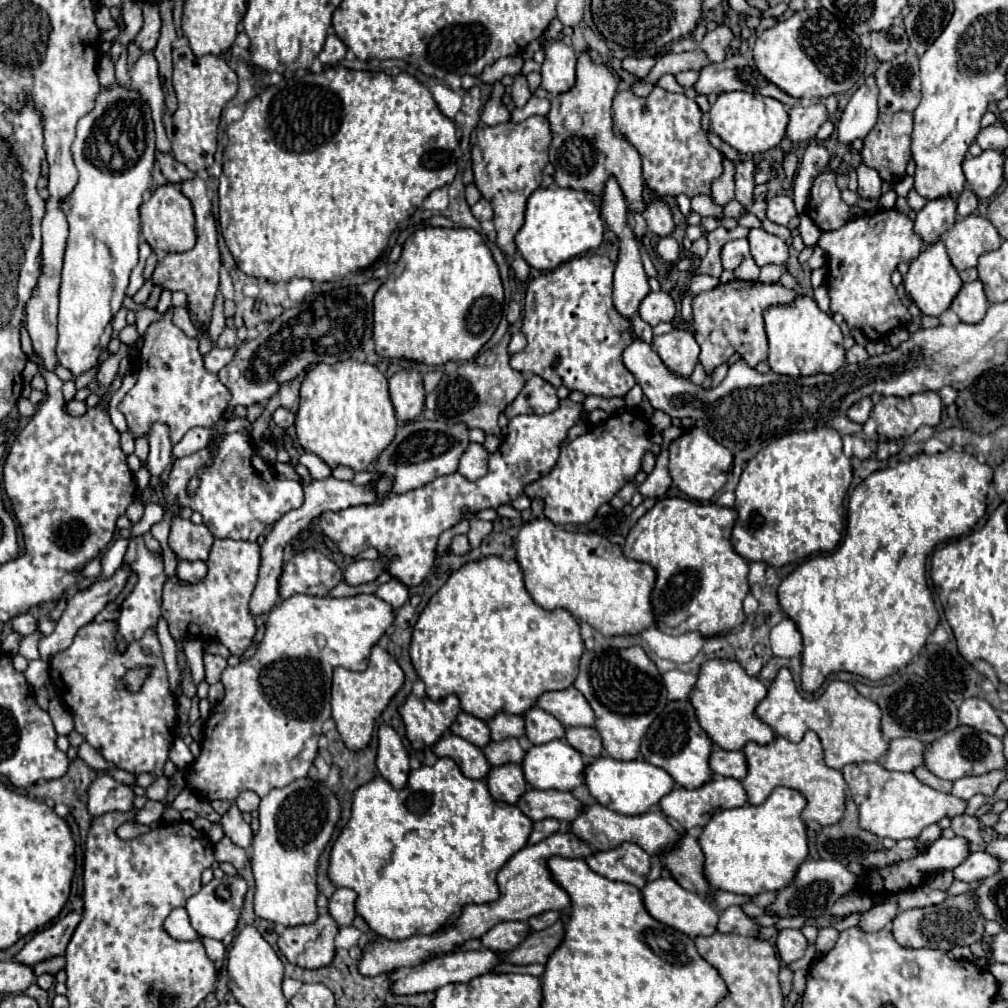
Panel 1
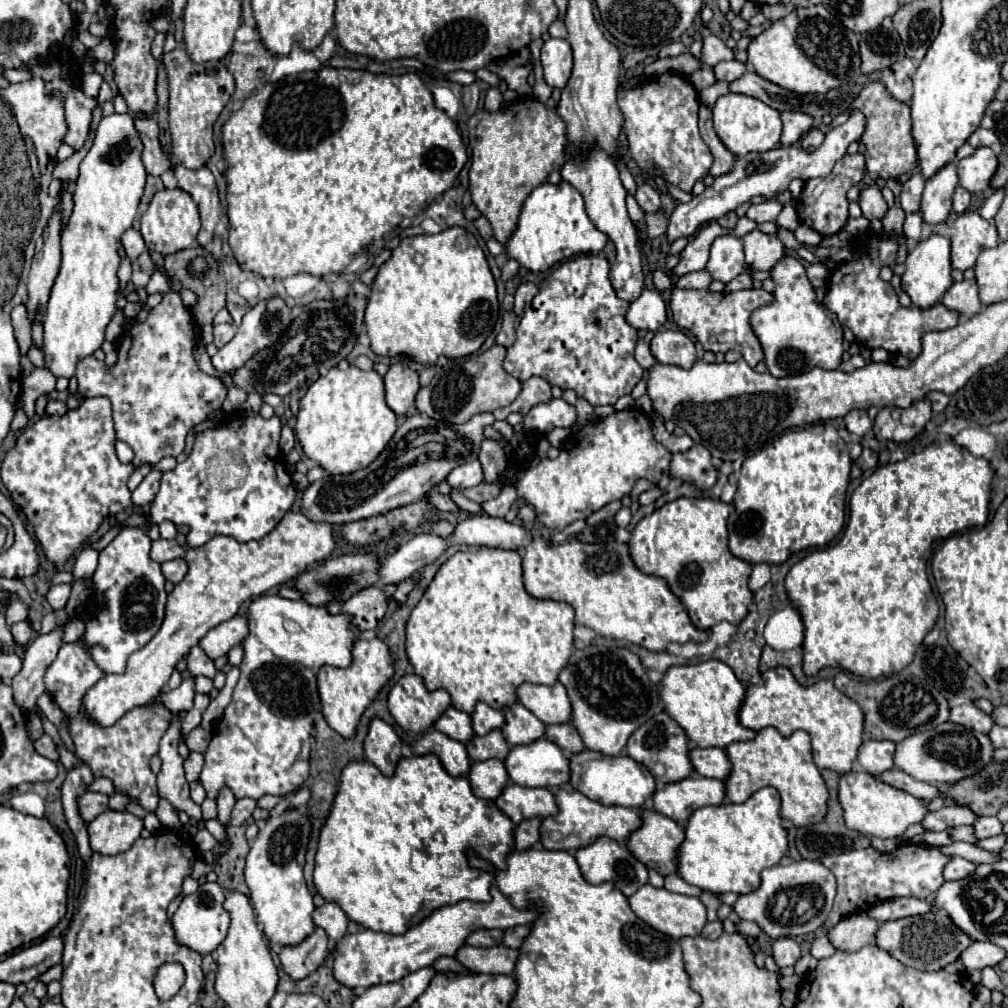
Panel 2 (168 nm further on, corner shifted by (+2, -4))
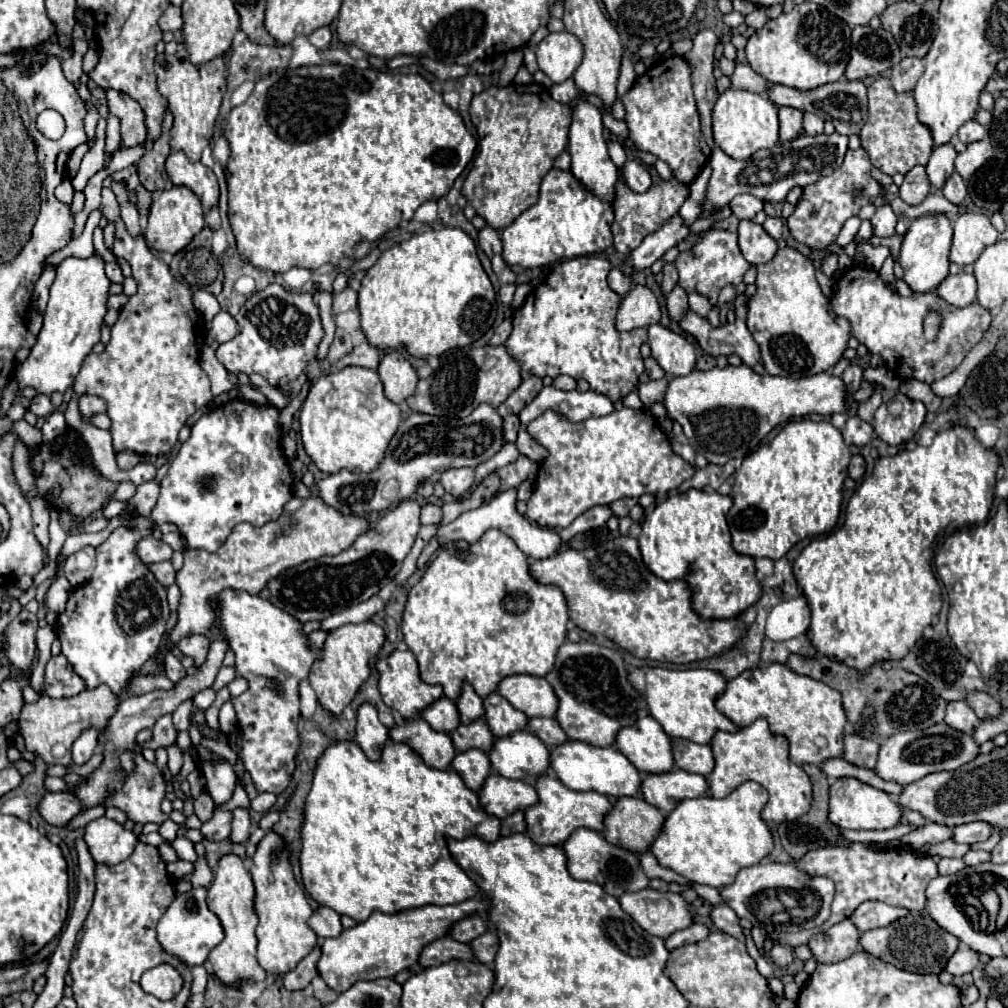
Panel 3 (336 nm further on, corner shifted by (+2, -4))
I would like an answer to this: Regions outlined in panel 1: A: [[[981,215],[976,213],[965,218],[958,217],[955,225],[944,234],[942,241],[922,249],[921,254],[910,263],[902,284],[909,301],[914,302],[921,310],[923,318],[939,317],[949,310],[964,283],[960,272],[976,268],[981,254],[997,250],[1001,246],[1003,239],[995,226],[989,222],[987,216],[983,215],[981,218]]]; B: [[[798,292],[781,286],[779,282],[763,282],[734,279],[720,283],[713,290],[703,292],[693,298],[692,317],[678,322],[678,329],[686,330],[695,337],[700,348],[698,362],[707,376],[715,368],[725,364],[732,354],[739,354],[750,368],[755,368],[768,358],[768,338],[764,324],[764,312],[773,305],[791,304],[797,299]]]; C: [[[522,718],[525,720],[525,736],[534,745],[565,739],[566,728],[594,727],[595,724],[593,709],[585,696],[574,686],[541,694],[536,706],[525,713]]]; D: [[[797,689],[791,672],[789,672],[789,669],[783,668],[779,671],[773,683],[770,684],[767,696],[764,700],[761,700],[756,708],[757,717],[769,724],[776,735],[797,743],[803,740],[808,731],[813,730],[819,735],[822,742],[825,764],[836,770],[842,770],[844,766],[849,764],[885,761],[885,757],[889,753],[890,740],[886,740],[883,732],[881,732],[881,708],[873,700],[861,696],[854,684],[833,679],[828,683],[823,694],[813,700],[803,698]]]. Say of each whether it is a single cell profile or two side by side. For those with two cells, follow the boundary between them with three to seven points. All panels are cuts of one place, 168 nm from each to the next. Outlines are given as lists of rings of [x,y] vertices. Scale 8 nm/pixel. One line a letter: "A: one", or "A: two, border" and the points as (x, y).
A: two, border (942, 240), (950, 263), (959, 273)
B: one
C: two, border (536, 705), (554, 715), (566, 727)
D: one

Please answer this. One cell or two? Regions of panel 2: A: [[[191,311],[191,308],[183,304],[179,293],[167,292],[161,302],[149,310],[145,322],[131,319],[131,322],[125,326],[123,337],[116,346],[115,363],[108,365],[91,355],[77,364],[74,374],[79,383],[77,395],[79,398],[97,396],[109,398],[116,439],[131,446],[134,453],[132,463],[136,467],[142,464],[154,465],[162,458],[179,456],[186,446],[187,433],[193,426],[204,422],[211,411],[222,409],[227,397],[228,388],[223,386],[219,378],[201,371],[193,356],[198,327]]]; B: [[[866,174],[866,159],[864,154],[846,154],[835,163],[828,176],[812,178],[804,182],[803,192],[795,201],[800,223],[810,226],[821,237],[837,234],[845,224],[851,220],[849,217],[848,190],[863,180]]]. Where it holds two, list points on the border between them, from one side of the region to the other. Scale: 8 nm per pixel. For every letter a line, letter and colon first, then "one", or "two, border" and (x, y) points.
A: one
B: one

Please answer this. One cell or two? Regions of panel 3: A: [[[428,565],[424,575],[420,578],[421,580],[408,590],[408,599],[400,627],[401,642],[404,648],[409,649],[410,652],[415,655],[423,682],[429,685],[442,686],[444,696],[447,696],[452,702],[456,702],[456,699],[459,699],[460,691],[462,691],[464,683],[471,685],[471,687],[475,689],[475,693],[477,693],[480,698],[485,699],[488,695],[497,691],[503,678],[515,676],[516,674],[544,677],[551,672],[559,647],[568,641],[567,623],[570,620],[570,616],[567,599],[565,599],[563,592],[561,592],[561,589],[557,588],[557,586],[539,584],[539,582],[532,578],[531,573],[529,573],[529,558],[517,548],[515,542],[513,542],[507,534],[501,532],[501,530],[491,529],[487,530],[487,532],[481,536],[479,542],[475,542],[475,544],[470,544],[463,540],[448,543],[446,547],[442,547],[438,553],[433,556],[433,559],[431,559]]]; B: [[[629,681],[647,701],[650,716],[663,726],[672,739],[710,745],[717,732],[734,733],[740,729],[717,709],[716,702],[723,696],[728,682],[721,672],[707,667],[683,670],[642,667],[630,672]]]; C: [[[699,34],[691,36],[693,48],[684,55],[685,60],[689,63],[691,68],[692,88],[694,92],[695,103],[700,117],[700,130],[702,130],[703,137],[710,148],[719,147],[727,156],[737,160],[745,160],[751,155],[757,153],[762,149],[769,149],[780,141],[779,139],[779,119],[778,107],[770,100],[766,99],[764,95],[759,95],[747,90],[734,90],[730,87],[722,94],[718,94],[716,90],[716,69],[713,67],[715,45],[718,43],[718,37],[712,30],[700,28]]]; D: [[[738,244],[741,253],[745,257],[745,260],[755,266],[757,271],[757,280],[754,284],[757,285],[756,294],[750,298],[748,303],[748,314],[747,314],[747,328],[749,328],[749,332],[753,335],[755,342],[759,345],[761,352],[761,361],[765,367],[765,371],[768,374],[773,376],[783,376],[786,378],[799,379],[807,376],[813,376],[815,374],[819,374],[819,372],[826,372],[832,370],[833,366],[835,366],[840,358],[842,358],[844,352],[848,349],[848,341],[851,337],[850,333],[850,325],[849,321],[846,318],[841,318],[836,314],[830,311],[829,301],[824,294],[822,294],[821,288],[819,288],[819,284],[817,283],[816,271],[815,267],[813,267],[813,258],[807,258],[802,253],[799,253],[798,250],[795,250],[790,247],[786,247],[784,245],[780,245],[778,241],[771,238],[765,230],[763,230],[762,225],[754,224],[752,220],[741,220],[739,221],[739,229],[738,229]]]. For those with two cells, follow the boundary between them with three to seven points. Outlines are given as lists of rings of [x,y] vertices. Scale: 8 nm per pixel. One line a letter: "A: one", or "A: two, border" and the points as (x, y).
A: one
B: one
C: two, border (720, 94), (716, 98), (711, 111), (711, 135), (716, 146)
D: two, border (780, 245), (768, 261), (758, 263), (755, 266)

